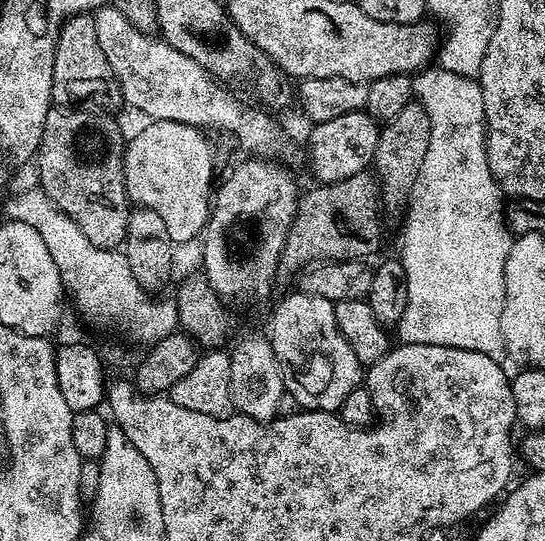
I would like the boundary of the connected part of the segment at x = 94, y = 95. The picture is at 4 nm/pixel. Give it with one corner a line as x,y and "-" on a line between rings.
69,16
60,27
54,50
52,67
52,99
56,102
84,102
89,100
96,110
116,110
121,107
122,97
110,64
98,46
98,36
94,34
92,16

